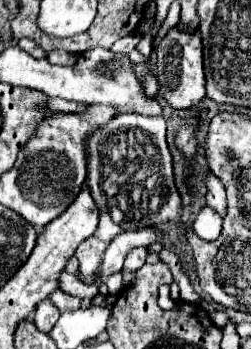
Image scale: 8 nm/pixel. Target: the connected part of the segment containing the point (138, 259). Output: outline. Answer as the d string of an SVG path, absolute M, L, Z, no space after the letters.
M134 248L124 258L124 270L136 272L138 268L144 266L144 262L146 262L146 248Z

